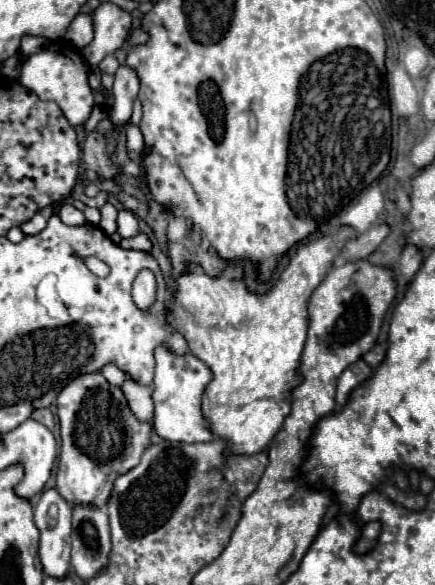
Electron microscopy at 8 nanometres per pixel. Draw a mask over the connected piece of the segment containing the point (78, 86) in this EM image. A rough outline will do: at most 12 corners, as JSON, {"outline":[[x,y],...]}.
{"outline":[[43,49],[21,83],[55,101],[73,127],[95,105],[87,65]]}

